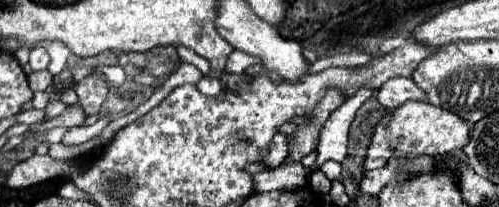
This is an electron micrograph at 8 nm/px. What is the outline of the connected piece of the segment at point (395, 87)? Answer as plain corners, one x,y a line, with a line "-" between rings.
392,77
378,91
378,101
388,111
398,109
400,105
404,105
410,99
426,101
426,93
422,89
418,89
410,77

